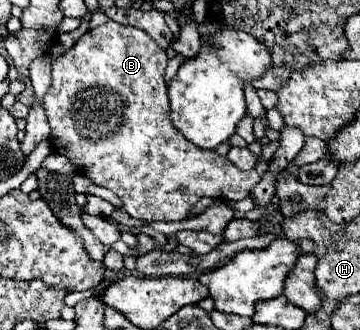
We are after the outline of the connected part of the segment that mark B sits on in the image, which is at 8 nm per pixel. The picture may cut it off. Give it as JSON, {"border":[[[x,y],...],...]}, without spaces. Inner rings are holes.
{"border":[[[108,20],[82,34],[68,52],[52,62],[52,86],[44,96],[44,108],[52,128],[50,142],[54,152],[66,156],[78,174],[118,194],[132,218],[182,222],[192,218],[196,202],[204,196],[234,202],[246,198],[260,182],[260,176],[256,170],[238,170],[226,156],[218,156],[214,150],[194,146],[174,128],[168,114],[170,102],[164,84],[166,64],[166,50],[152,42],[144,30]]]}

